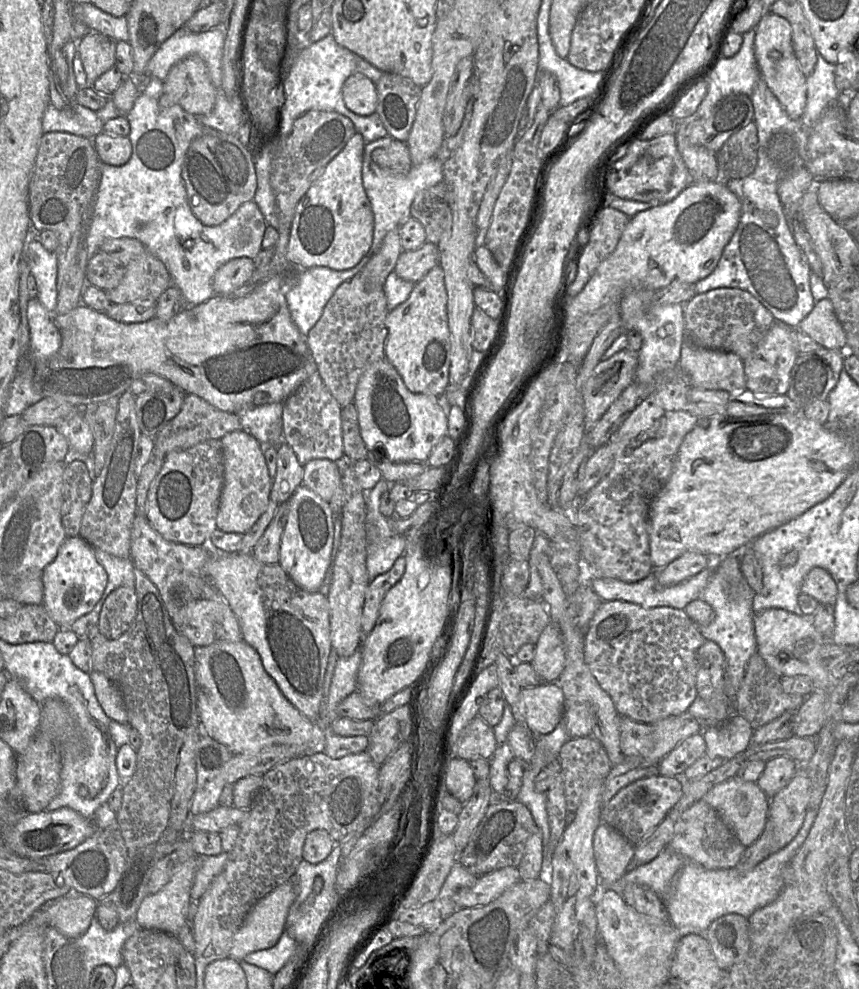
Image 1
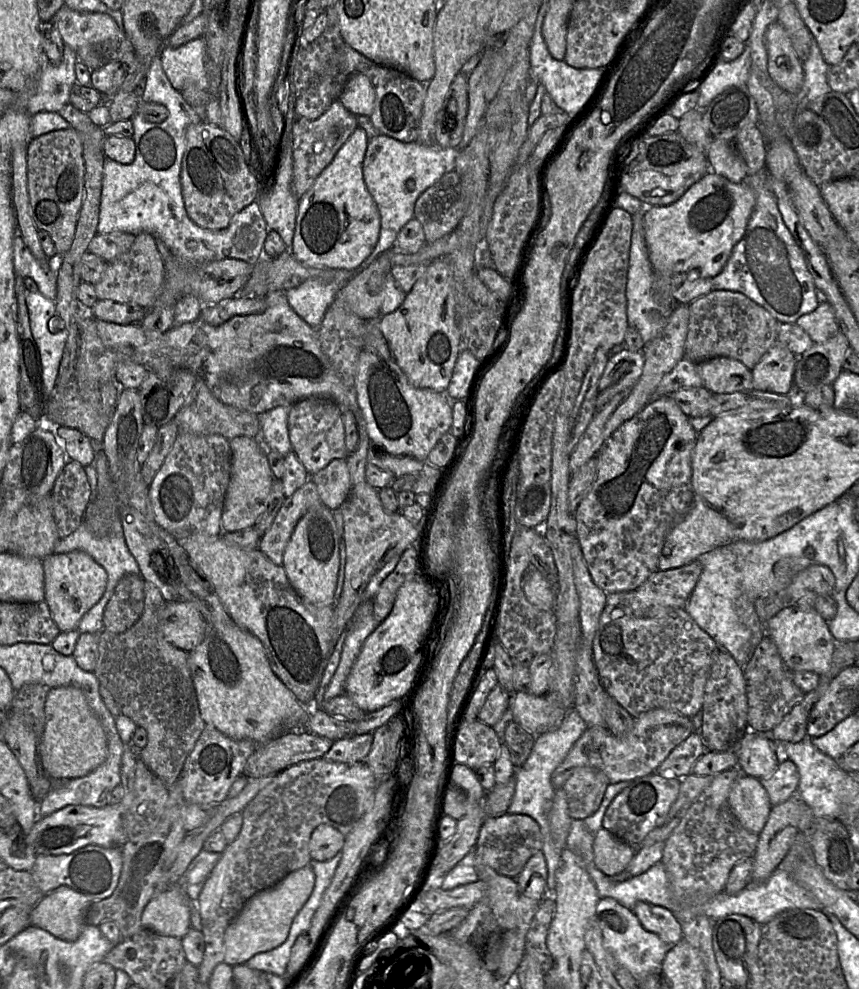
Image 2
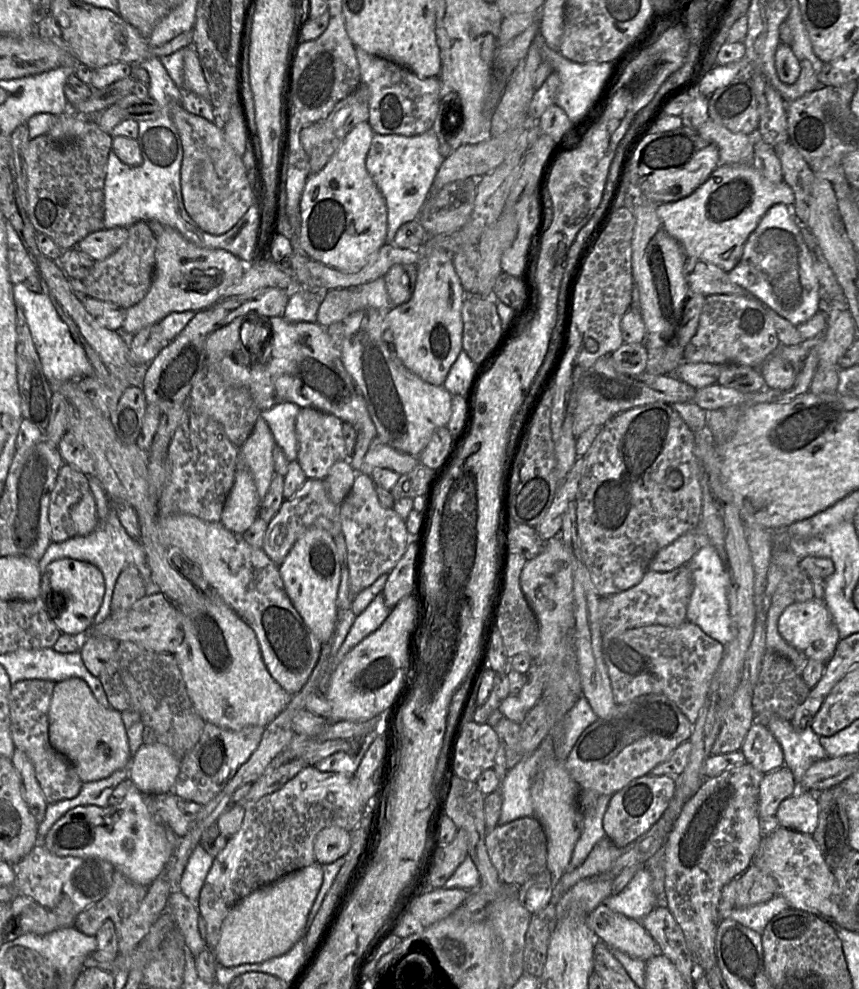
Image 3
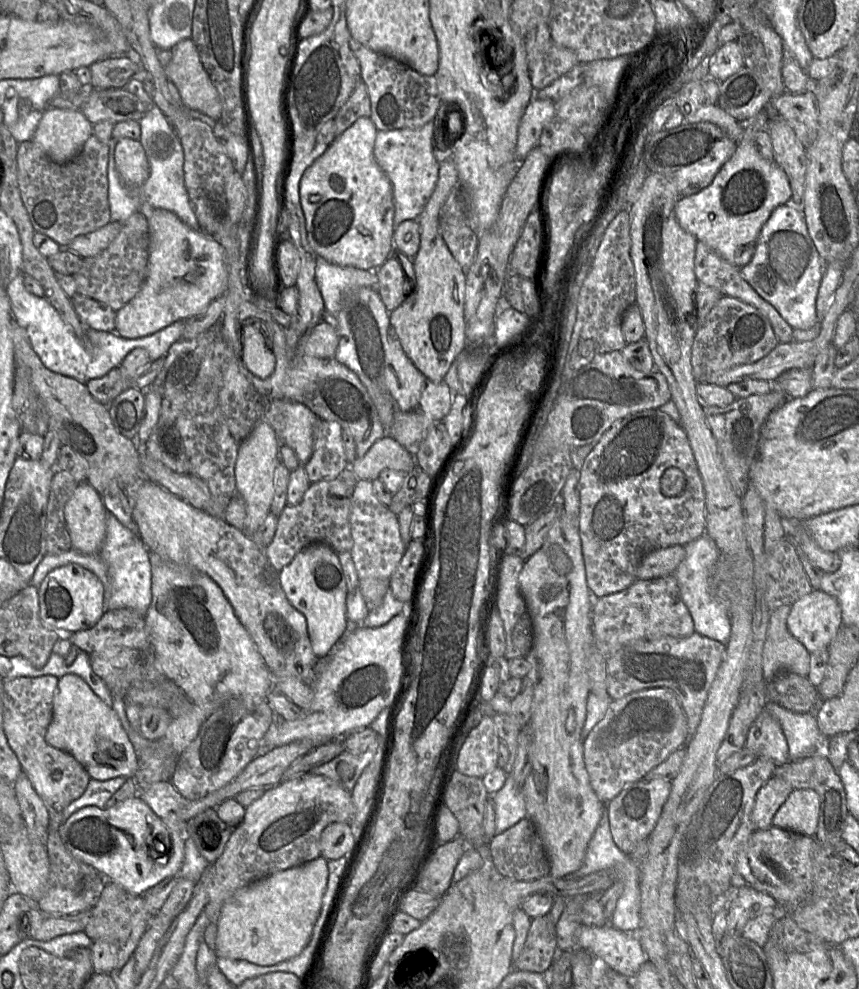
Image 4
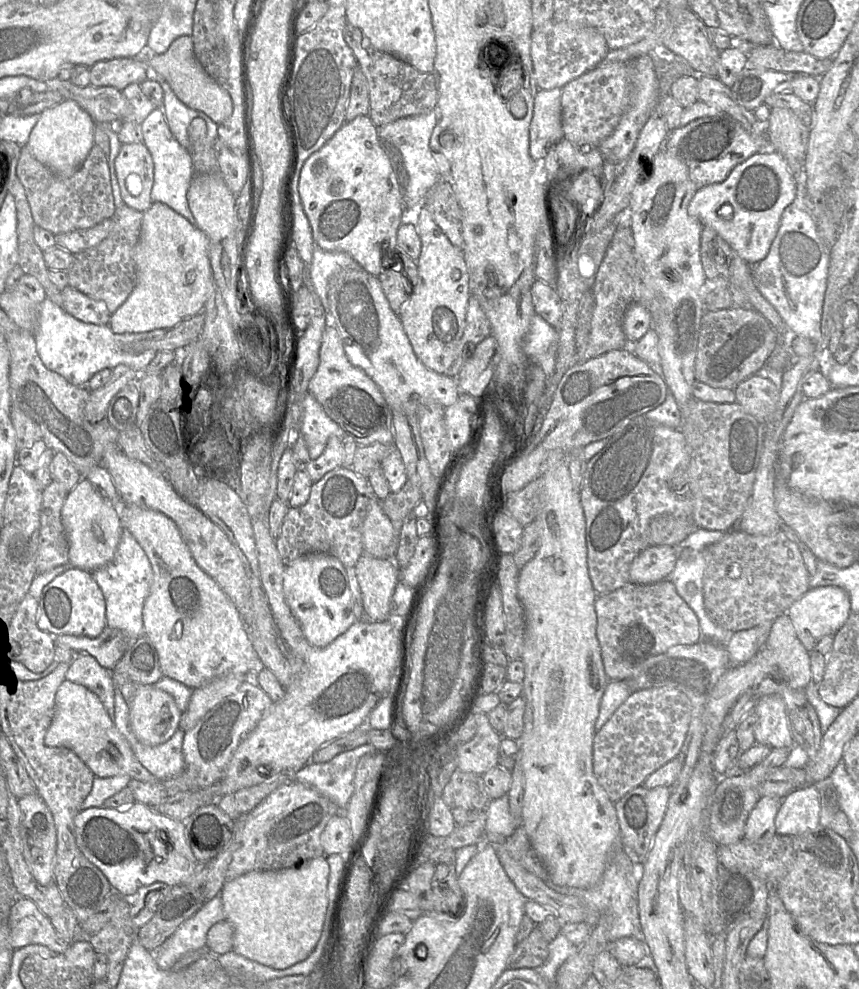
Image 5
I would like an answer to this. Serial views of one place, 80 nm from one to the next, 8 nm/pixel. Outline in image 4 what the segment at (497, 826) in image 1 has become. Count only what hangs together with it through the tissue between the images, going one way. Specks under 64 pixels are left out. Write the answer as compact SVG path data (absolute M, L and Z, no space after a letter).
M525 817L501 834L494 835L488 843L490 858L496 870L505 878L516 881L533 881L550 874L550 865L538 831Z

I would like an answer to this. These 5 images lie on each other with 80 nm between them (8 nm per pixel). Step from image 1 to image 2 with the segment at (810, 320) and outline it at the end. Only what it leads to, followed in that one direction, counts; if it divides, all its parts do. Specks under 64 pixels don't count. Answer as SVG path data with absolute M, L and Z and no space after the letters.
M825 301L817 308L800 317L796 324L802 328L814 343L823 343L840 331L832 305Z

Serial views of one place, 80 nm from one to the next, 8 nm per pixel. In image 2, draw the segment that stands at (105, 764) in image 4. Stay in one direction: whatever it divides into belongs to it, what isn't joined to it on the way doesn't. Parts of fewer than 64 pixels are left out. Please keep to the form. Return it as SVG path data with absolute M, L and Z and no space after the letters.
M75 686L50 689L45 703L45 728L38 743L39 765L51 779L74 779L88 775L104 763L108 754L104 728L88 705L85 694Z

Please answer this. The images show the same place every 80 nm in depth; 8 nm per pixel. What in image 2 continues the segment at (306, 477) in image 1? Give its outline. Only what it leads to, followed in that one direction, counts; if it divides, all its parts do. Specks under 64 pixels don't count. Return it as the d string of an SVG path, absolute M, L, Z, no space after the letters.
M334 459L325 468L310 475L318 490L322 503L330 510L339 508L352 487L345 459Z

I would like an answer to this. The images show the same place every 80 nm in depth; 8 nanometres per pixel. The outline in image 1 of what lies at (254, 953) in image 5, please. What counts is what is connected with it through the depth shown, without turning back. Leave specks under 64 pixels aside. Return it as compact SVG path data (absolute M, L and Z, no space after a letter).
M290 879L261 898L248 912L243 924L234 934L229 957L244 960L252 952L271 948L279 941L285 927L288 911L297 897L297 884Z

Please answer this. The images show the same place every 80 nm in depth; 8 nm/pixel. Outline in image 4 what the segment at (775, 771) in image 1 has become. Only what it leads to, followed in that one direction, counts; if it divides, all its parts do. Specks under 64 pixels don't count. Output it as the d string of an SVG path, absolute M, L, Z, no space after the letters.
M772 775L758 791L752 811L755 830L765 830L772 826L774 815L794 790L783 778Z

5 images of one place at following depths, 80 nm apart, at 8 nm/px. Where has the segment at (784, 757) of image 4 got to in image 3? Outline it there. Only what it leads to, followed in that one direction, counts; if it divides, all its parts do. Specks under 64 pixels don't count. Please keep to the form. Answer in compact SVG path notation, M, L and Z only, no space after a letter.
M754 722L748 731L740 751L746 763L764 774L769 774L784 765L783 750L766 725Z

